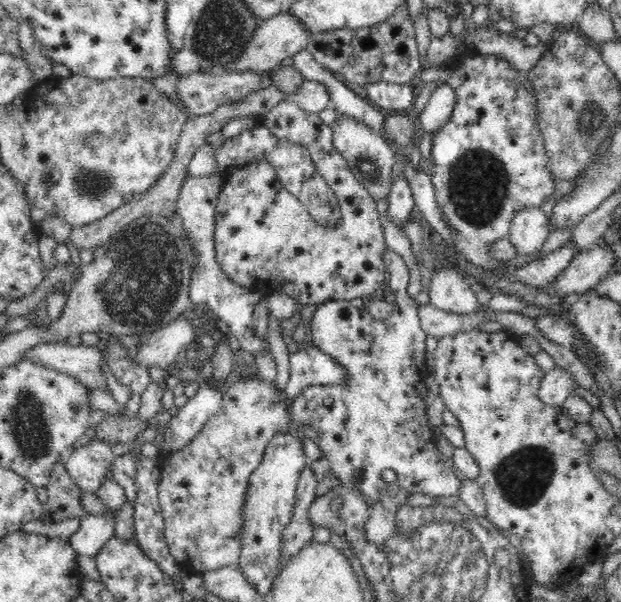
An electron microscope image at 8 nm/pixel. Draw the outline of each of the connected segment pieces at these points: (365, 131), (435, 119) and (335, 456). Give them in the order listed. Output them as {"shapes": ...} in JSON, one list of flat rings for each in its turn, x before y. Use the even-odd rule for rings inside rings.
{"shapes":[[[340,114,340,119,333,123,334,149,338,151,348,163,353,175,366,188,374,200,386,201,392,186,391,172,393,165,393,151,390,144,378,132,367,126,366,123,358,121,348,115]],[[440,85,430,96,424,109,419,113,420,124,424,133,433,135,448,122,455,105,455,94,451,86]],[[389,248,384,252,384,262,386,263,387,271,390,273,390,280,388,280,390,290,393,290,396,294,394,308,388,318,376,320,371,314,368,314,366,310,360,311,356,306,353,306,350,301,342,299,334,299,322,303,321,305,317,305,317,309,311,318,312,344,322,352,329,354,332,359,340,363,340,365,346,369,348,380,344,382,344,386,341,384,334,384,304,387,304,390,299,395,296,395,296,398,293,398,291,404,287,405,289,414,292,418,292,424,290,425,289,430,293,433,299,433,302,437,308,437,310,440,313,440,318,444,319,448,322,450,322,454,329,460,331,473,340,480,340,483,351,490,358,490,361,496,364,496,369,500,371,510,369,518,367,519,367,524,363,528,364,540,378,546,384,545,389,539,392,539,397,534,396,530,398,530,399,527,396,523,397,512,400,510,400,506,404,506,404,504,407,503,408,496,411,495,411,493,422,493,433,498,460,496,463,484,462,481,458,480,456,474,452,472,452,469,450,469,449,466,446,466,446,463,443,461,442,454,438,450,438,447,436,447,438,437,433,435,428,424,427,398,429,396,429,388,426,386,425,380,430,374,432,374,432,371,426,364,425,340,427,334,420,327,418,303,416,303,406,292,406,288,408,288,408,283,410,282,408,267,406,266,406,263,404,263,402,257],[326,398,332,398,331,406,326,406,326,404,324,404],[385,470,393,470,396,473,398,478,396,478,394,483,387,484,384,482,382,474,384,474]]]}

